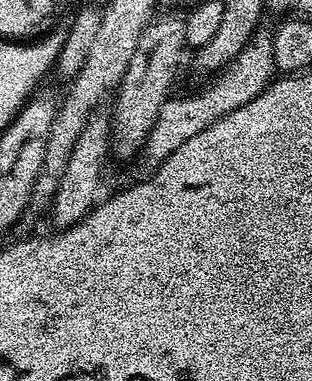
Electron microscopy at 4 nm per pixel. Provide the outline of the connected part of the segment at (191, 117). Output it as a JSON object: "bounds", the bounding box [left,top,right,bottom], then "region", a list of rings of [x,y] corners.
{"bounds":[140,35,276,173],"region":[[[255,35],[250,44],[244,46],[242,53],[217,77],[219,80],[215,84],[208,85],[203,92],[198,92],[187,100],[171,98],[162,103],[160,114],[147,134],[146,145],[140,153],[143,173],[156,171],[168,158],[168,154],[184,146],[188,138],[200,134],[200,130],[212,126],[212,122],[224,118],[224,114],[232,114],[232,110],[252,102],[252,98],[259,96],[270,85],[271,80],[276,76],[274,55],[270,45],[271,37],[262,35]]]}

